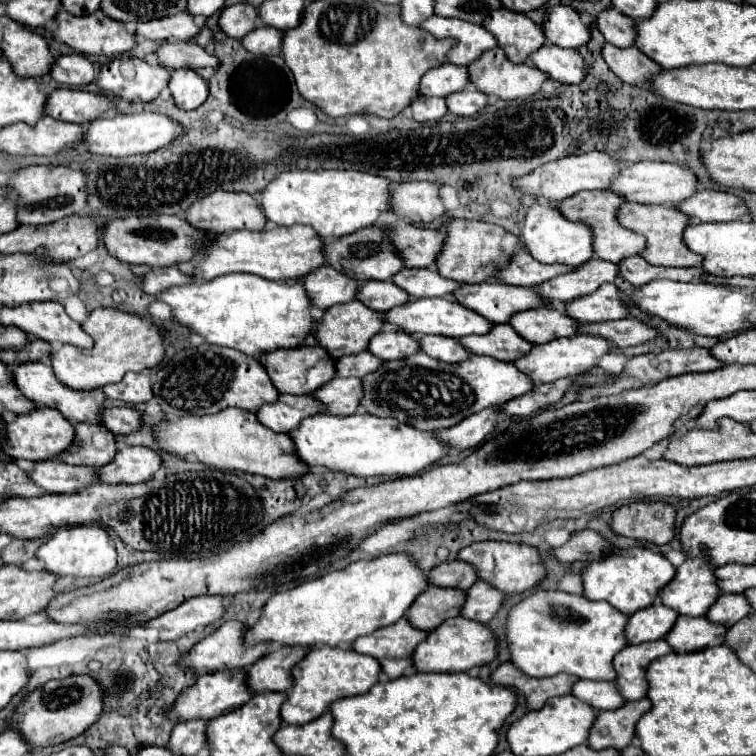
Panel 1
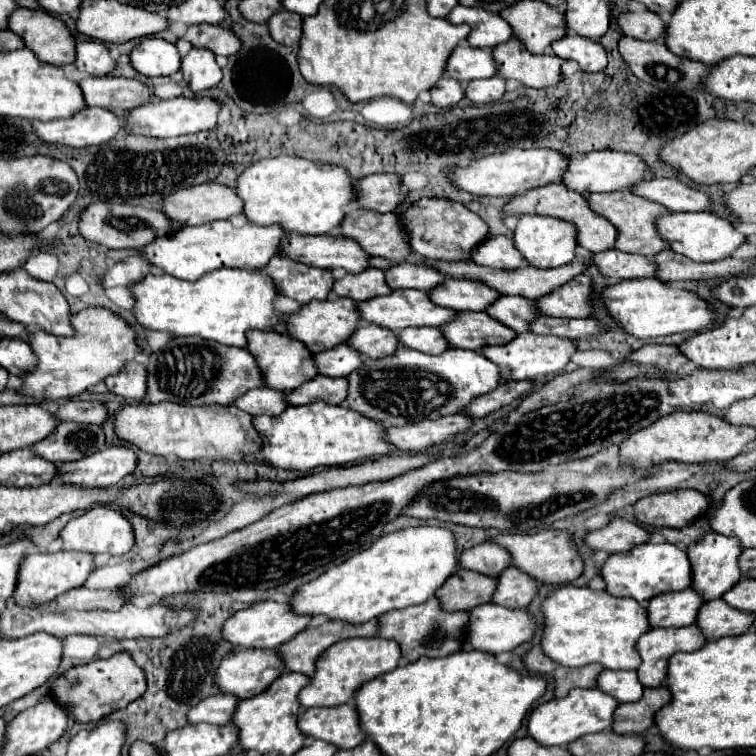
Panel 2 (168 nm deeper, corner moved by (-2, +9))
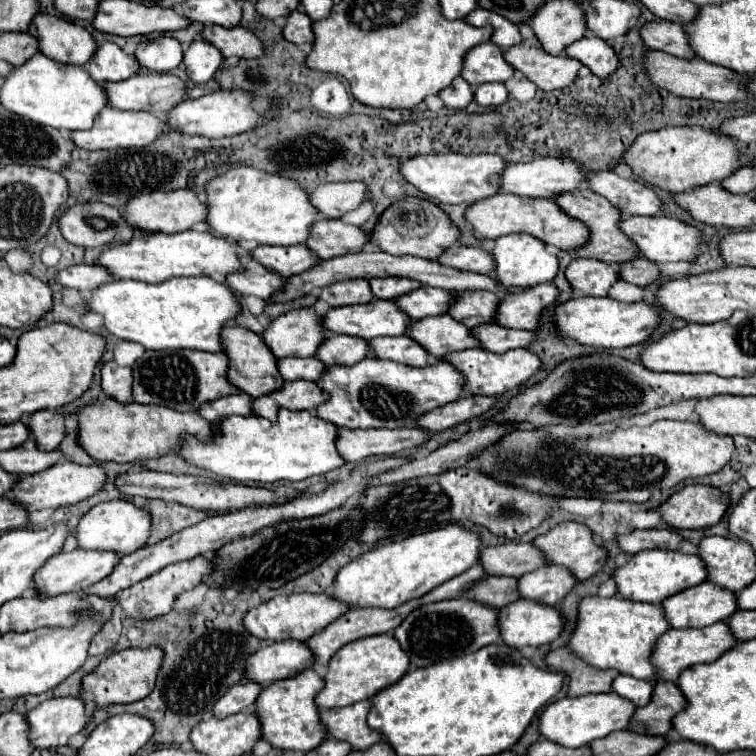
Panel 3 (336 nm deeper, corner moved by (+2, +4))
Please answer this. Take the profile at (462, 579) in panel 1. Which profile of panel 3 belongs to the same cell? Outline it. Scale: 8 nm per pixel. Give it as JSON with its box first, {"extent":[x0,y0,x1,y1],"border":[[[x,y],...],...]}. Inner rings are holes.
{"extent":[478,543,546,577],"border":[[[502,543],[482,549],[478,563],[486,575],[518,577],[544,567],[546,559],[532,543]]]}

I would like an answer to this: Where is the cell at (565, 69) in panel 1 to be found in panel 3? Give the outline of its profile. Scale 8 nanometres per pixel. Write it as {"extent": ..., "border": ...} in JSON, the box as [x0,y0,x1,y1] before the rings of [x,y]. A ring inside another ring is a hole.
{"extent":[566,35,618,77],"border":[[[586,35],[584,39],[568,45],[566,55],[570,59],[578,59],[584,67],[588,67],[598,77],[608,77],[618,67],[618,57],[614,49],[594,35]]]}

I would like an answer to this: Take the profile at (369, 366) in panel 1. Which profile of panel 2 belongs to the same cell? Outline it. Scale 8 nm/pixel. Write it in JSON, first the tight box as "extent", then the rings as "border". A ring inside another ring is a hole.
{"extent":[314,344,362,378],"border":[[[338,344],[330,350],[314,354],[314,366],[316,366],[318,374],[330,376],[330,378],[348,376],[352,370],[356,370],[360,366],[360,362],[362,362],[360,354],[356,354],[346,344]]]}

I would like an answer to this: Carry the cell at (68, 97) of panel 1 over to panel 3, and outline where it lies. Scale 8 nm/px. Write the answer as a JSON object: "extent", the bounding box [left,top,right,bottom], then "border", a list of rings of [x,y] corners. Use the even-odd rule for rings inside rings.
{"extent":[102,75,186,115],"border":[[[132,75],[126,81],[102,83],[108,105],[128,111],[148,111],[152,115],[168,115],[168,111],[186,99],[184,81],[176,75]]]}

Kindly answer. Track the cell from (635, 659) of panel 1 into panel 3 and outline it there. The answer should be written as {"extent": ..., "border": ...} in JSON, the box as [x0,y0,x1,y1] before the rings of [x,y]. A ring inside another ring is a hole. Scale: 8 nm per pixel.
{"extent":[650,623,736,683],"border":[[[724,623],[708,625],[708,627],[702,627],[702,629],[668,629],[654,643],[654,649],[652,649],[652,655],[650,655],[650,663],[656,669],[656,679],[658,681],[676,683],[678,673],[682,669],[686,669],[690,665],[696,665],[696,663],[712,663],[724,651],[728,651],[734,645],[736,645],[736,639],[732,637],[730,629]]]}

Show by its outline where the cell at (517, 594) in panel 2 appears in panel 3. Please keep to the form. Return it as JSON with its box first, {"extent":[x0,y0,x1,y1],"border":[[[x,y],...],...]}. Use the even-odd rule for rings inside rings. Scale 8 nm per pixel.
{"extent":[516,567,576,605],"border":[[[540,567],[538,571],[530,571],[522,577],[516,579],[518,581],[518,593],[522,599],[530,599],[530,601],[536,601],[536,603],[542,603],[542,605],[558,605],[558,601],[574,587],[576,579],[564,569],[564,567]]]}

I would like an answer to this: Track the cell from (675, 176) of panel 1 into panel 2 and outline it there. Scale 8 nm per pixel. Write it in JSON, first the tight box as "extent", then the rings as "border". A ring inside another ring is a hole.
{"extent":[562,150,652,194],"border":[[[594,150],[584,156],[570,156],[568,166],[562,176],[562,184],[580,194],[590,194],[590,192],[610,192],[610,190],[626,190],[632,184],[652,178],[648,166],[640,162],[634,154],[624,154],[624,152],[614,152],[614,150]]]}

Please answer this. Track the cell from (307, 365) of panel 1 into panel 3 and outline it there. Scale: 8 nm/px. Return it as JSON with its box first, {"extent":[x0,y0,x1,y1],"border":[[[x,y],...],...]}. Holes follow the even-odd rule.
{"extent":[224,327,284,397],"border":[[[226,327],[224,329],[224,347],[226,355],[230,357],[230,367],[228,367],[228,379],[232,385],[248,393],[250,397],[260,397],[268,395],[272,391],[278,391],[284,385],[284,379],[278,375],[278,359],[272,355],[264,339],[244,327]]]}

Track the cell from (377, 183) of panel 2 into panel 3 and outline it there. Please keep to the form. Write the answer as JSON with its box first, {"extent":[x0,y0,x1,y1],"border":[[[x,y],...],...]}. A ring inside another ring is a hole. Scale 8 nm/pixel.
{"extent":[310,181,368,219],"border":[[[360,181],[326,183],[310,193],[310,201],[328,219],[340,219],[344,213],[358,209],[368,197],[368,187]]]}

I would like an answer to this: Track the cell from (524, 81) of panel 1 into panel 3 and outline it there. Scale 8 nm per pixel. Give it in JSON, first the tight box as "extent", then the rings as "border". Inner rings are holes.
{"extent":[504,37,582,91],"border":[[[528,37],[522,43],[504,51],[504,59],[512,69],[520,71],[542,91],[568,87],[582,67],[576,59],[570,59],[566,55],[556,57],[544,53],[534,37]]]}

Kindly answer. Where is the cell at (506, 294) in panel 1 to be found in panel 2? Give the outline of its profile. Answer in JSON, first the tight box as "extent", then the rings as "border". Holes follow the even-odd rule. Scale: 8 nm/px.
{"extent":[428,278,500,310],"border":[[[446,278],[442,284],[428,292],[428,298],[442,308],[450,310],[486,310],[500,294],[484,286],[482,282],[472,282],[464,278]]]}

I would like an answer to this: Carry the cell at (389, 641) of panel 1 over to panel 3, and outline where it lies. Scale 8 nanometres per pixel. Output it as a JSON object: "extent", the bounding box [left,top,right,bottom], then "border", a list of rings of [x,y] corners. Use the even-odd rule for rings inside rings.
{"extent":[392,597,500,669],"border":[[[460,597],[460,599],[436,601],[424,607],[416,607],[416,611],[412,611],[408,619],[404,619],[404,623],[400,623],[400,627],[396,627],[392,635],[410,657],[410,665],[418,669],[418,667],[442,663],[446,659],[468,655],[472,651],[478,651],[480,647],[496,643],[500,639],[500,631],[496,623],[498,623],[496,611],[492,611],[486,605]]]}

